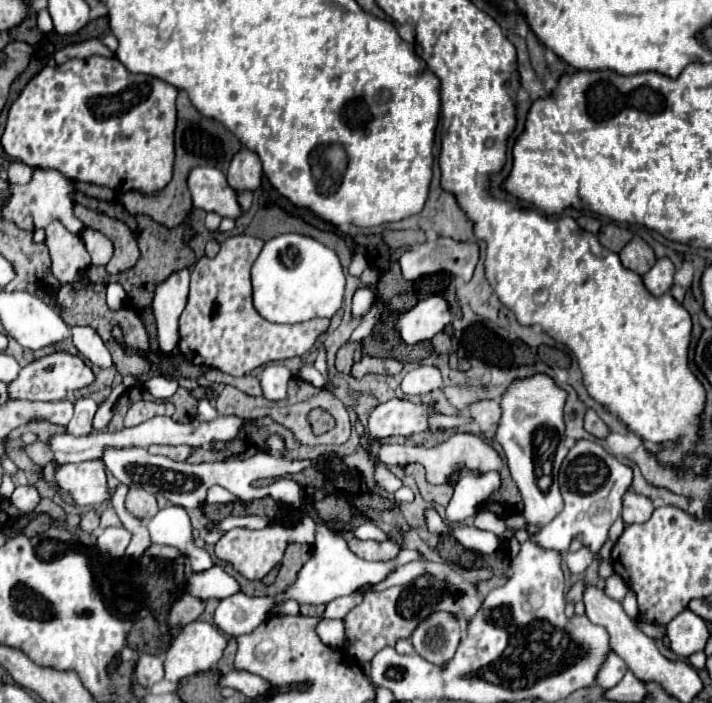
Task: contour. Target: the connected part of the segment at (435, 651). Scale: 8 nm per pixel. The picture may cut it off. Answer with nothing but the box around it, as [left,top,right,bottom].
[410,612,462,664]

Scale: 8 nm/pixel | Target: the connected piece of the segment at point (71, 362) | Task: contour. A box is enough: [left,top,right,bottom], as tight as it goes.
[8,352,94,402]

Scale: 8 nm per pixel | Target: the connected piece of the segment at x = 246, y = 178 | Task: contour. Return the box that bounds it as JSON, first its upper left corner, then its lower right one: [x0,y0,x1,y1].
[228,148,262,190]

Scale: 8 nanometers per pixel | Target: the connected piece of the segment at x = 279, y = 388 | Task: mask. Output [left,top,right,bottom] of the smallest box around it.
[260,364,292,400]

